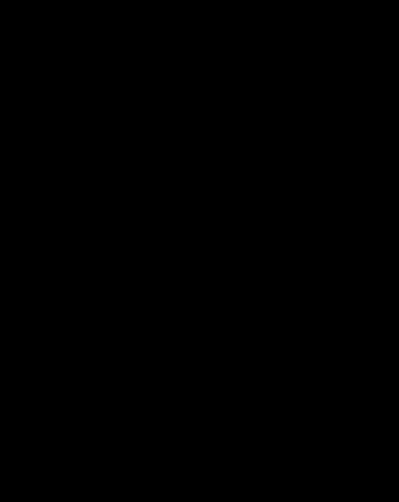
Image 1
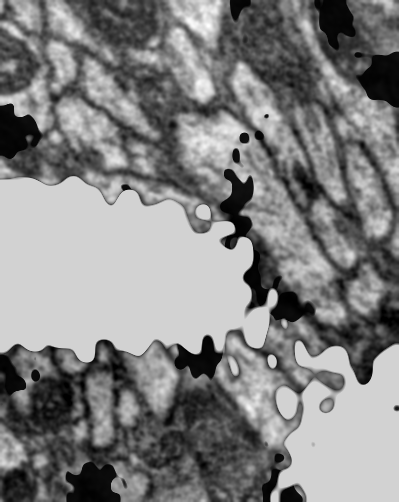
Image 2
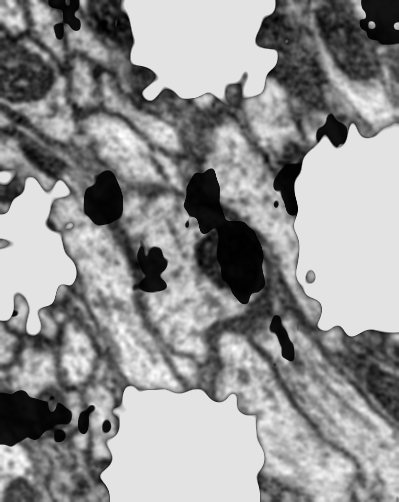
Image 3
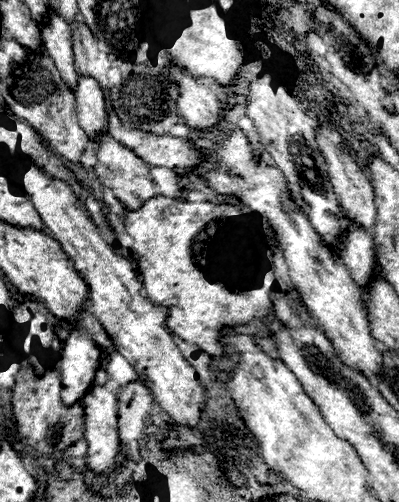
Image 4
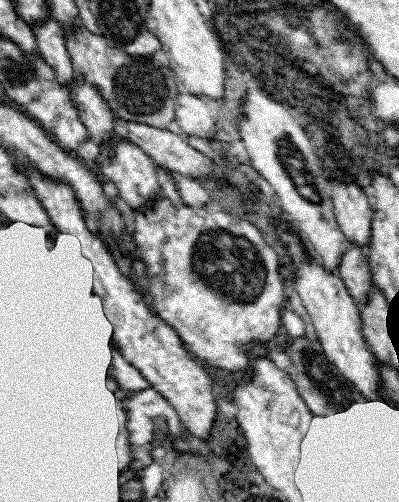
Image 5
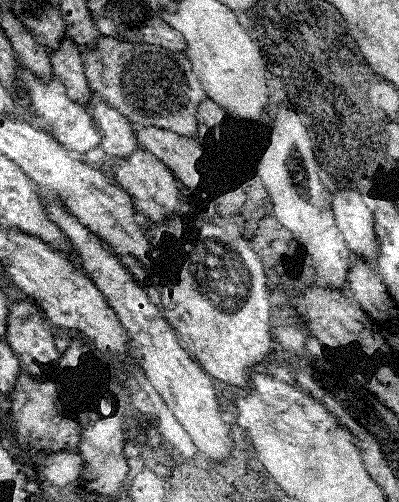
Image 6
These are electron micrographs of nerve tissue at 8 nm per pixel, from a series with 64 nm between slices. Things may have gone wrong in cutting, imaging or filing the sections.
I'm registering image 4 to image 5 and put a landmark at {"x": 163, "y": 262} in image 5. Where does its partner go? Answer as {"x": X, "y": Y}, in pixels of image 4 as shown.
{"x": 164, "y": 252}

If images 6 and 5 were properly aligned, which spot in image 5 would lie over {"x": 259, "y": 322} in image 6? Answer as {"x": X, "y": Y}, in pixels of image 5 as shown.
{"x": 276, "y": 309}

